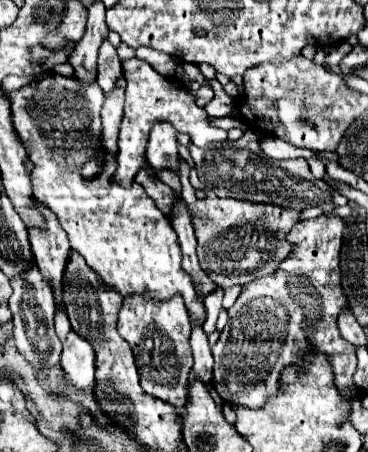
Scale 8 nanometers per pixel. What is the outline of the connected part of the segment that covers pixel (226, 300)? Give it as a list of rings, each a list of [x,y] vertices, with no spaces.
[[[235,285],[230,288],[227,288],[224,290],[224,297],[222,300],[222,307],[225,309],[229,309],[231,306],[233,306],[241,293],[241,286]]]

